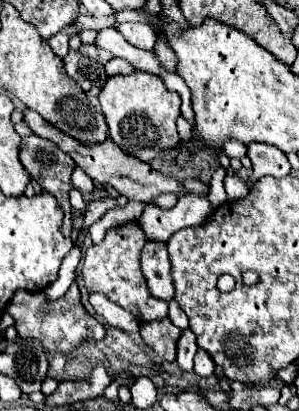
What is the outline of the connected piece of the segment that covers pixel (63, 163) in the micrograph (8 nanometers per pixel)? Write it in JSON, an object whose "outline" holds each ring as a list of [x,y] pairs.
{"outline":[[[35,134],[27,136],[27,138],[21,138],[21,148],[19,148],[19,160],[23,164],[23,168],[29,172],[29,176],[39,182],[39,186],[49,192],[51,196],[55,196],[57,204],[61,206],[65,218],[63,218],[63,224],[61,224],[61,232],[69,238],[71,236],[71,204],[69,204],[69,190],[71,190],[71,172],[75,168],[75,162],[69,154],[65,154],[63,150],[57,148],[57,144],[45,140],[45,138],[39,138]]]}

